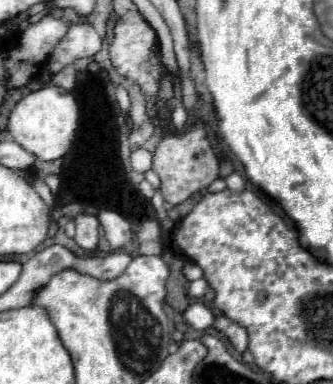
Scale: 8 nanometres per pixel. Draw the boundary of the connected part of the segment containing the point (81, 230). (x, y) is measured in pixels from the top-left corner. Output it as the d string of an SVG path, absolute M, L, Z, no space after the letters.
M81 213L81 215L75 217L75 225L77 225L77 235L75 235L77 245L85 251L95 251L97 241L99 241L99 221L97 221L97 217Z

